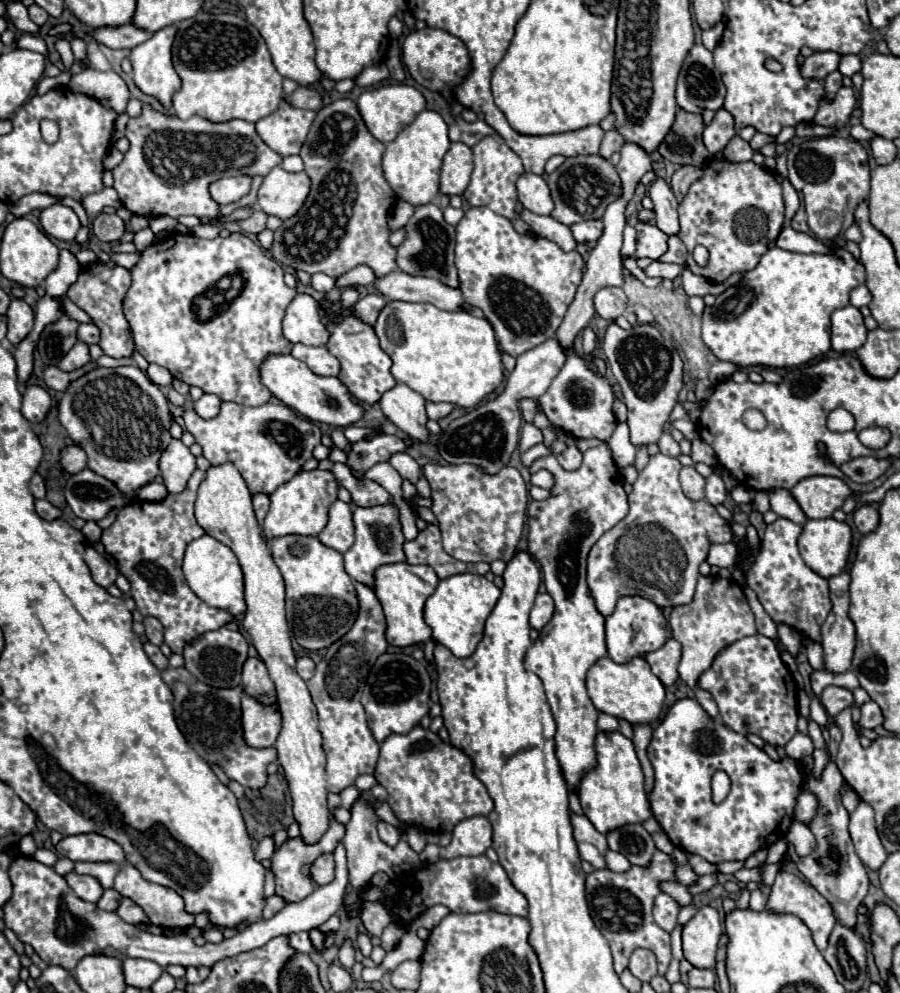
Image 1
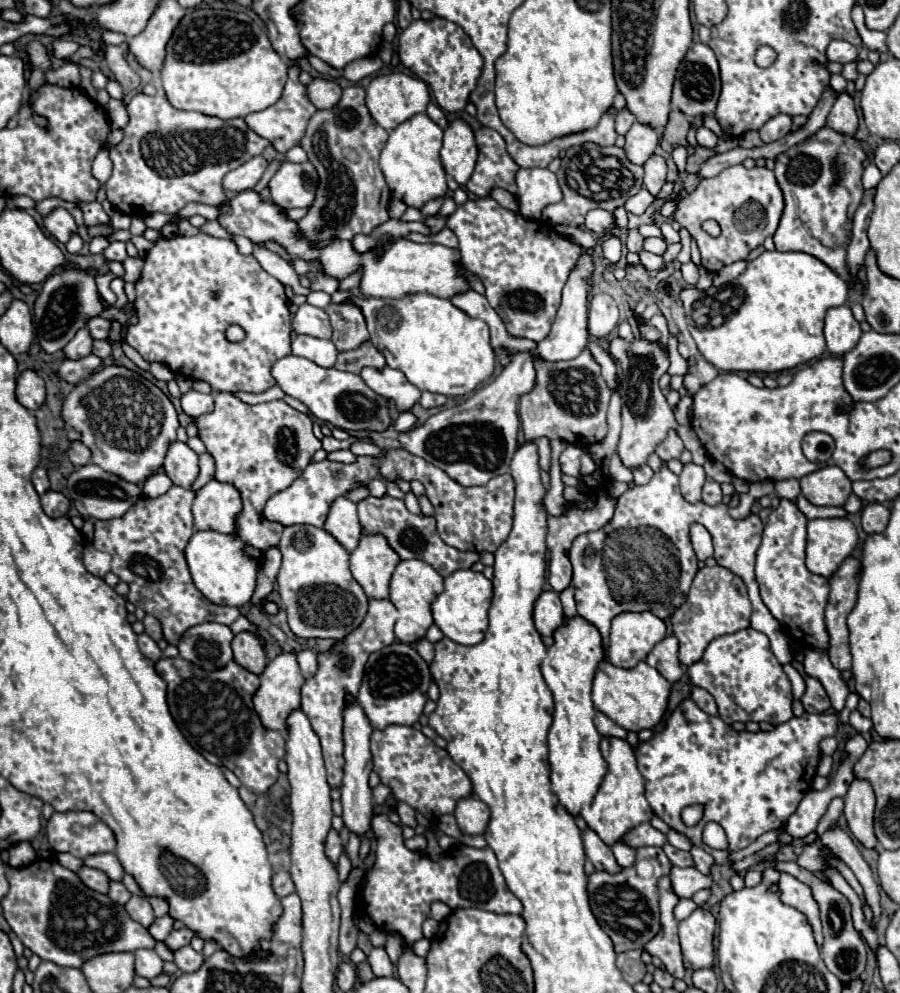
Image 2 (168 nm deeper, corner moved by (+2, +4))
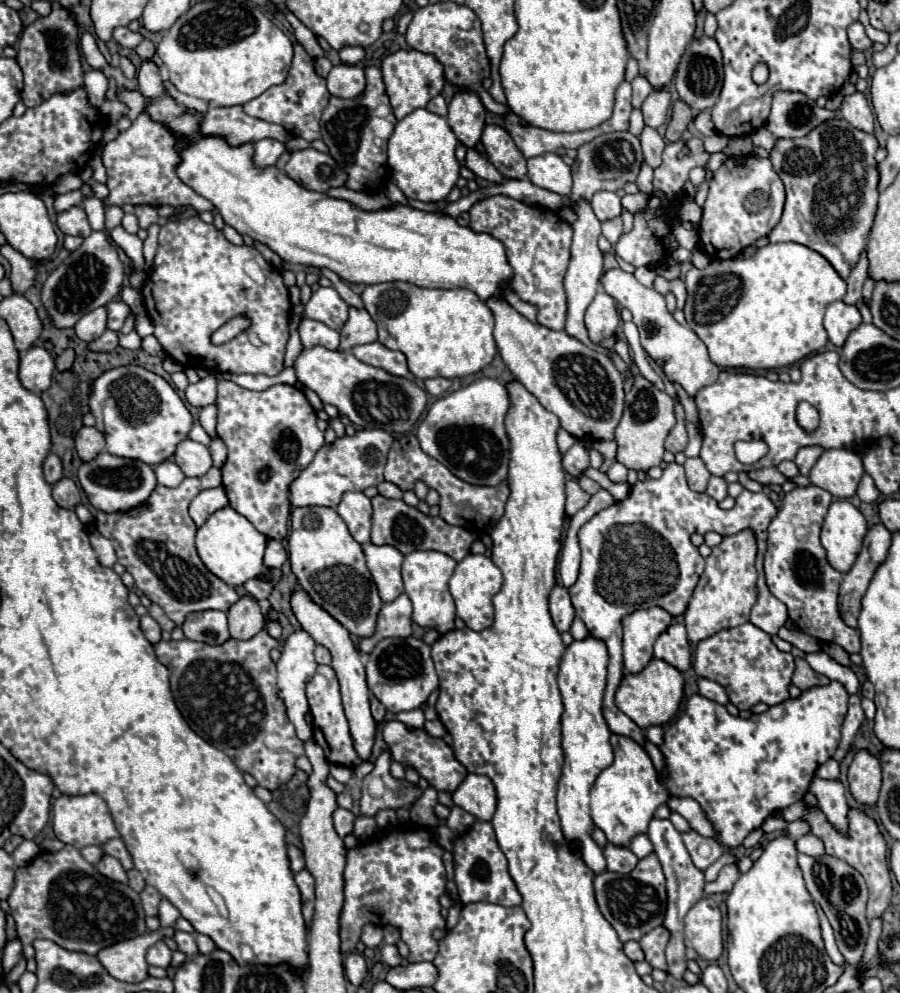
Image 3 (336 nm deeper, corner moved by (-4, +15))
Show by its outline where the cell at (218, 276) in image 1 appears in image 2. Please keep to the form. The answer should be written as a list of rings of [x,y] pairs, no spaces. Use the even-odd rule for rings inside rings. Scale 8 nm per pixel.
[[[206,234],[182,236],[158,240],[144,258],[144,268],[134,284],[136,300],[134,308],[138,324],[128,328],[126,342],[140,352],[146,362],[166,364],[174,374],[202,380],[212,386],[212,392],[252,392],[260,394],[272,388],[276,382],[270,374],[272,364],[278,358],[290,354],[290,310],[284,284],[262,270],[252,254],[242,254],[234,240],[212,238]],[[236,324],[242,326],[246,336],[240,342],[230,342],[226,330]]]

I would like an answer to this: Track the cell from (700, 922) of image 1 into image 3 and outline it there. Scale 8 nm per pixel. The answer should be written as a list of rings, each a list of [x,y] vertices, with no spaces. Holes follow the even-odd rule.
[[[702,897],[684,917],[686,947],[692,947],[702,959],[716,961],[722,951],[722,913],[714,899]]]

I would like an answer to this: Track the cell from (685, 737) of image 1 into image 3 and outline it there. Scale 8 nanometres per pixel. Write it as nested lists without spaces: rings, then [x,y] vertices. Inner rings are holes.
[[[830,681],[828,685],[816,685],[802,691],[800,697],[788,699],[784,703],[768,707],[760,715],[750,719],[734,717],[724,705],[710,701],[702,695],[688,699],[684,713],[666,727],[664,743],[660,751],[666,757],[666,781],[664,787],[674,797],[694,797],[714,825],[718,825],[718,841],[724,847],[742,845],[744,837],[758,829],[766,817],[776,809],[786,809],[794,801],[800,801],[816,769],[830,759],[840,741],[840,727],[848,709],[848,691],[840,681]]]

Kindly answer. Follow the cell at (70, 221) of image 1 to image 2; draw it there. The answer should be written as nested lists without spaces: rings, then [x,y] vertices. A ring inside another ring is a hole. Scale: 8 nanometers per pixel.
[[[56,208],[56,210],[52,210],[48,216],[44,216],[44,226],[46,226],[46,230],[56,238],[56,240],[60,240],[60,242],[68,242],[68,238],[74,234],[74,232],[78,232],[78,226],[76,226],[76,222],[74,222],[74,218],[70,216],[70,212],[68,210],[64,210],[64,208]]]

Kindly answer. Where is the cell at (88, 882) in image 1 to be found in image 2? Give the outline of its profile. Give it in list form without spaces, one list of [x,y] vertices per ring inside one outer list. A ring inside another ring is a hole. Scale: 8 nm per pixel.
[[[82,866],[78,870],[78,876],[80,880],[94,892],[100,892],[100,894],[106,894],[108,892],[108,876],[100,870],[94,870],[94,868],[88,868],[88,866]]]

